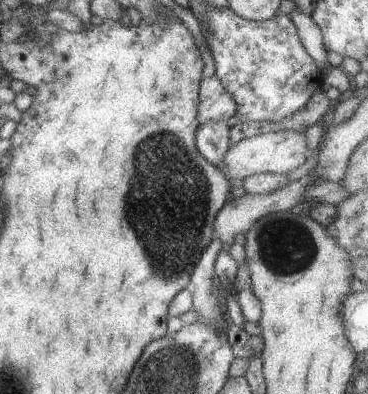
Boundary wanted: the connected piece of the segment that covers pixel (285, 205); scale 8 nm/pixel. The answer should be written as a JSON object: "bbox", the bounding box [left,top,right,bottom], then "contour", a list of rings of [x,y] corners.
{"bbox":[214,169,325,246],"contour":[[[311,169],[306,176],[299,180],[291,181],[287,186],[279,190],[258,195],[250,195],[247,193],[241,197],[234,198],[231,202],[224,204],[217,213],[216,219],[214,220],[215,236],[219,237],[223,243],[228,242],[230,246],[232,246],[235,243],[233,238],[235,238],[237,234],[245,236],[246,232],[252,227],[252,224],[256,220],[259,220],[262,216],[268,215],[269,213],[290,211],[292,208],[295,208],[297,204],[304,202],[306,189],[323,181],[325,180],[322,179],[322,176],[318,175],[315,169]]]}

